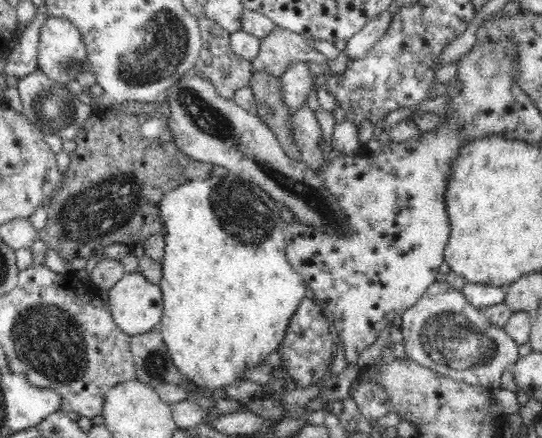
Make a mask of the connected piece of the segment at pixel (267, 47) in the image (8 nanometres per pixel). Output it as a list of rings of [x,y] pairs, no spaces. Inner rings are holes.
[[[280,26],[261,41],[259,55],[251,61],[253,73],[282,77],[290,65],[303,61],[317,69],[327,65],[323,51],[309,45],[306,36],[282,29]]]

